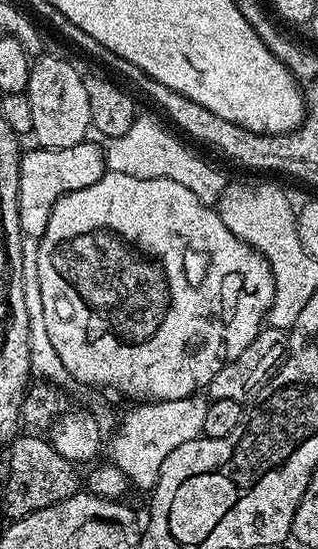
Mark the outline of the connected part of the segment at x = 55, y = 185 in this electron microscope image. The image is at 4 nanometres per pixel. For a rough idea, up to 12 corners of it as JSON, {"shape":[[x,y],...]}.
{"shape":[[90,142],[32,148],[18,162],[23,237],[40,238],[59,198],[100,182]]}

